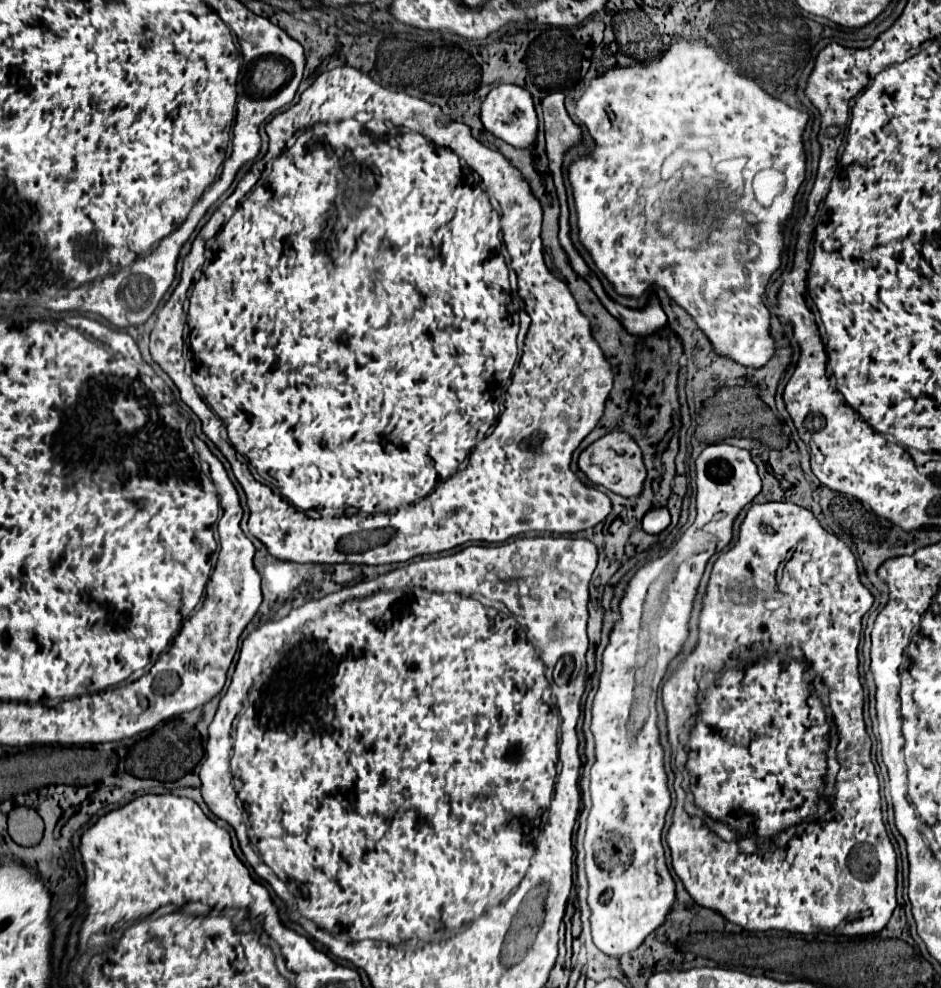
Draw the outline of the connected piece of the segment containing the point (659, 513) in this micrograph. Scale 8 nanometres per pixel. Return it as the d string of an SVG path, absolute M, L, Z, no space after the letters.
M653 508L643 516L643 530L649 534L659 534L669 526L669 522L671 516L667 508Z

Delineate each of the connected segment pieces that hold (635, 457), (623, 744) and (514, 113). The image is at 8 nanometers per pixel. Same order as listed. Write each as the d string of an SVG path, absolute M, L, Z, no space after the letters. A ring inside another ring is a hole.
M609 432L607 436L593 442L589 448L583 450L579 458L579 468L589 476L591 482L605 486L607 490L627 498L637 496L645 480L645 464L643 464L641 450L627 432Z
M711 444L701 450L695 460L695 484L697 484L697 518L679 538L679 542L667 550L657 560L641 566L633 578L627 582L625 594L619 604L619 620L615 622L609 644L603 652L603 668L599 676L599 688L591 708L591 732L595 738L595 764L591 768L591 814L587 820L585 834L585 872L589 880L587 904L591 908L591 934L595 946L609 956L623 956L633 952L647 934L657 930L667 910L673 906L675 882L665 866L661 830L665 824L665 814L671 804L667 790L667 774L663 768L663 748L659 744L657 730L657 712L655 698L657 688L665 676L669 662L679 654L683 642L687 640L687 624L693 608L693 598L699 586L699 580L705 572L707 560L723 550L731 542L731 528L735 516L745 504L749 504L761 492L761 480L757 466L751 460L751 454L743 448L729 444ZM633 704L647 706L647 718L639 734L629 734L627 722L631 720Z
M501 84L493 88L485 100L481 102L479 118L483 122L483 128L493 134L495 138L501 138L503 142L515 146L515 148L529 148L535 142L537 136L537 114L531 100L531 94L515 84Z

